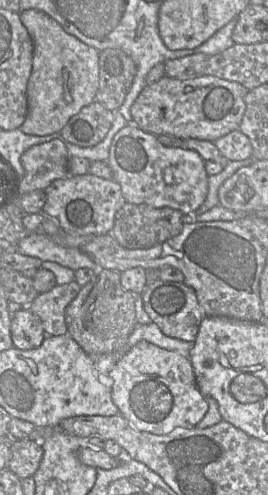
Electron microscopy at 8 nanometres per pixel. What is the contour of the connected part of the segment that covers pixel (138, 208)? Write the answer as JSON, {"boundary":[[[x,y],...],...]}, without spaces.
{"boundary":[[[126,202],[116,212],[110,234],[126,248],[151,248],[177,236],[187,221],[178,209]]]}

